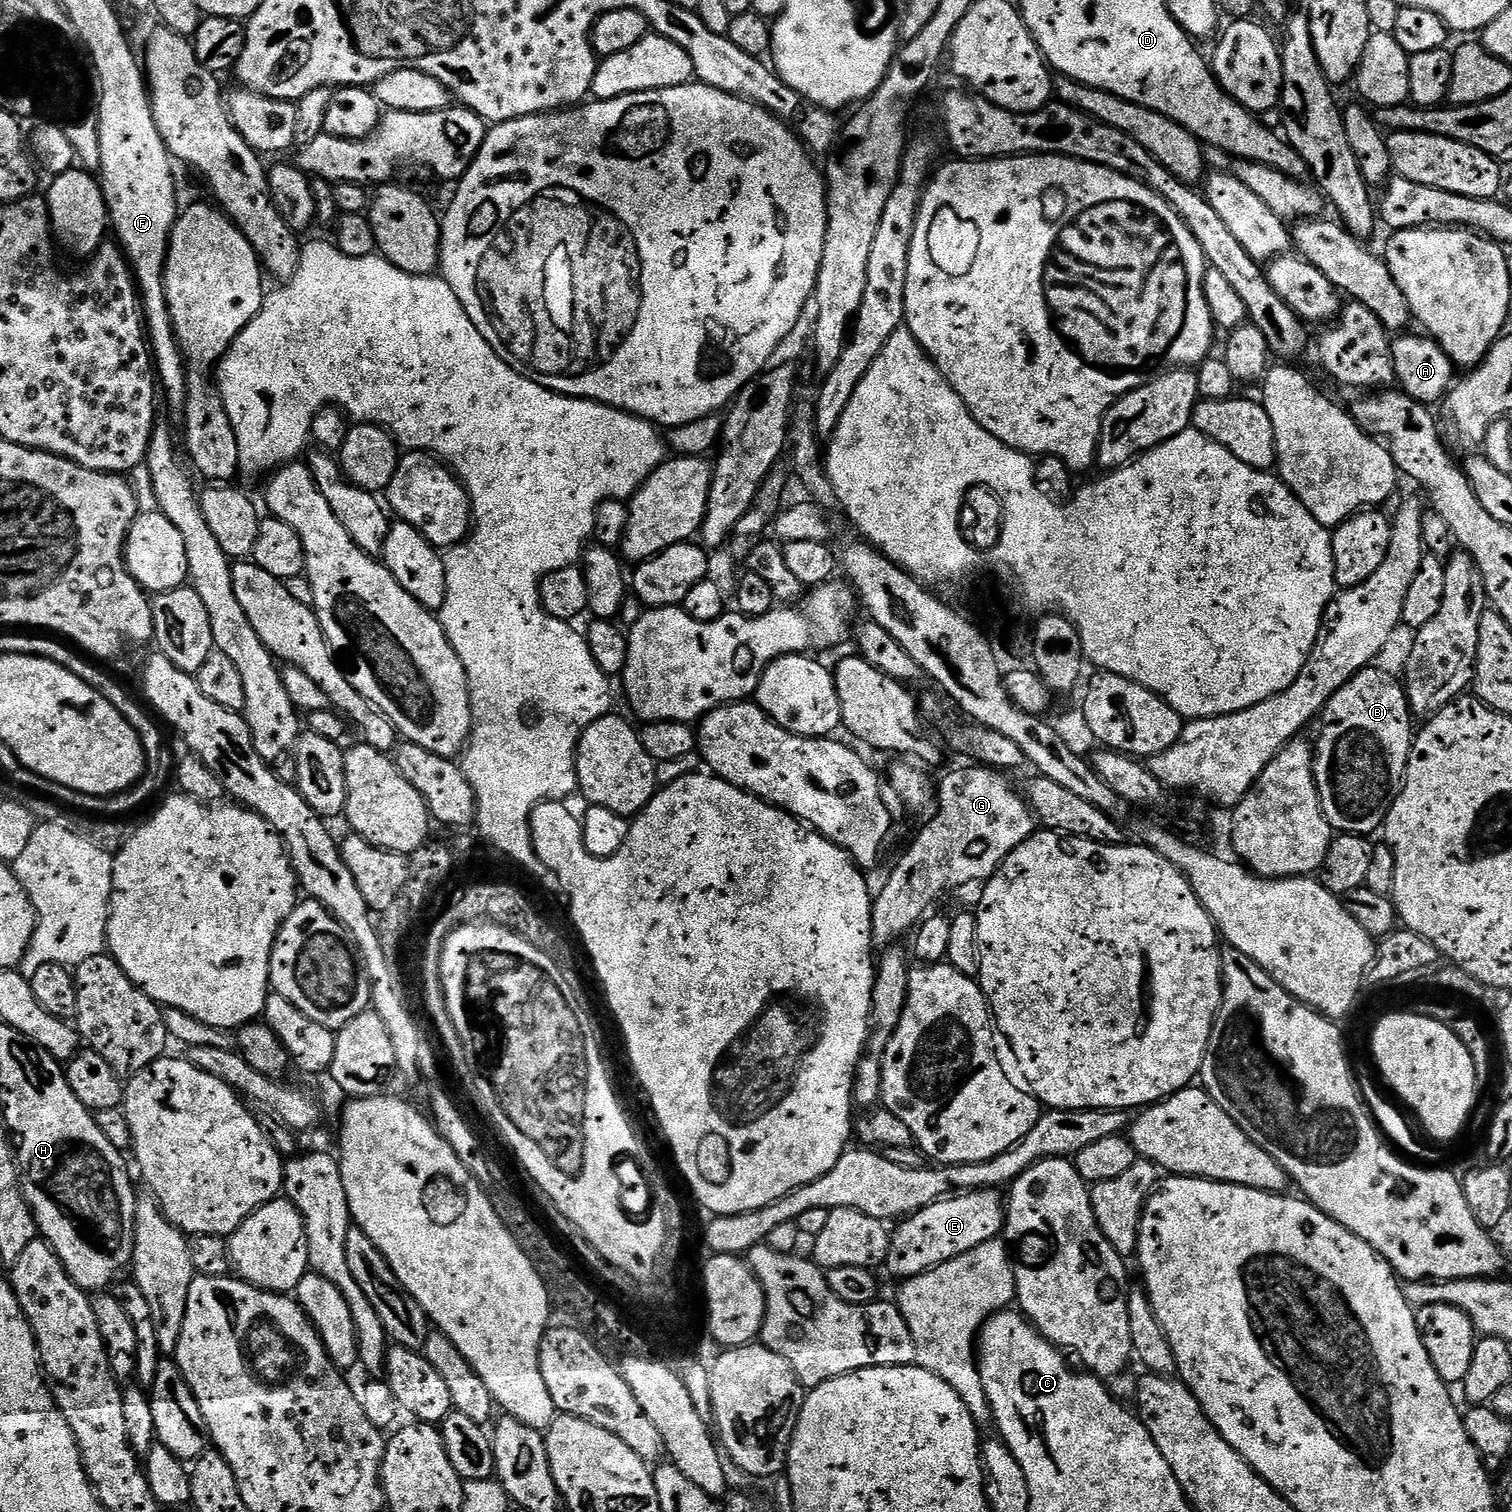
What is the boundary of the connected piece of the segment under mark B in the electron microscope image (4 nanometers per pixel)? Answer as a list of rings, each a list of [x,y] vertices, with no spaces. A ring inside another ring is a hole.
[[[1369,666],[1361,670],[1354,679],[1346,682],[1346,686],[1342,686],[1342,690],[1338,690],[1338,694],[1334,694],[1334,698],[1330,698],[1330,702],[1325,706],[1322,713],[1324,725],[1320,728],[1320,737],[1314,740],[1314,767],[1316,769],[1316,785],[1320,795],[1320,805],[1326,814],[1326,818],[1332,823],[1333,829],[1340,834],[1371,837],[1373,835],[1372,832],[1379,833],[1383,829],[1384,819],[1390,814],[1390,810],[1402,790],[1404,775],[1408,769],[1408,755],[1412,749],[1414,739],[1414,727],[1412,728],[1414,713],[1408,707],[1408,693],[1403,683],[1397,677],[1395,680],[1390,673],[1383,672],[1382,669],[1376,667],[1380,666]]]

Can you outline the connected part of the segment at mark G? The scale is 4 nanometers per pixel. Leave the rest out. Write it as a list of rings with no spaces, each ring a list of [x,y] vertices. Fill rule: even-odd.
[[[987,766],[972,767],[976,768],[952,772],[938,784],[938,807],[931,813],[932,821],[893,866],[880,893],[875,893],[872,943],[877,949],[893,947],[908,931],[911,933],[933,911],[932,903],[951,888],[989,880],[1000,863],[1037,831],[1038,821],[1027,799],[1012,789],[1003,771]]]

